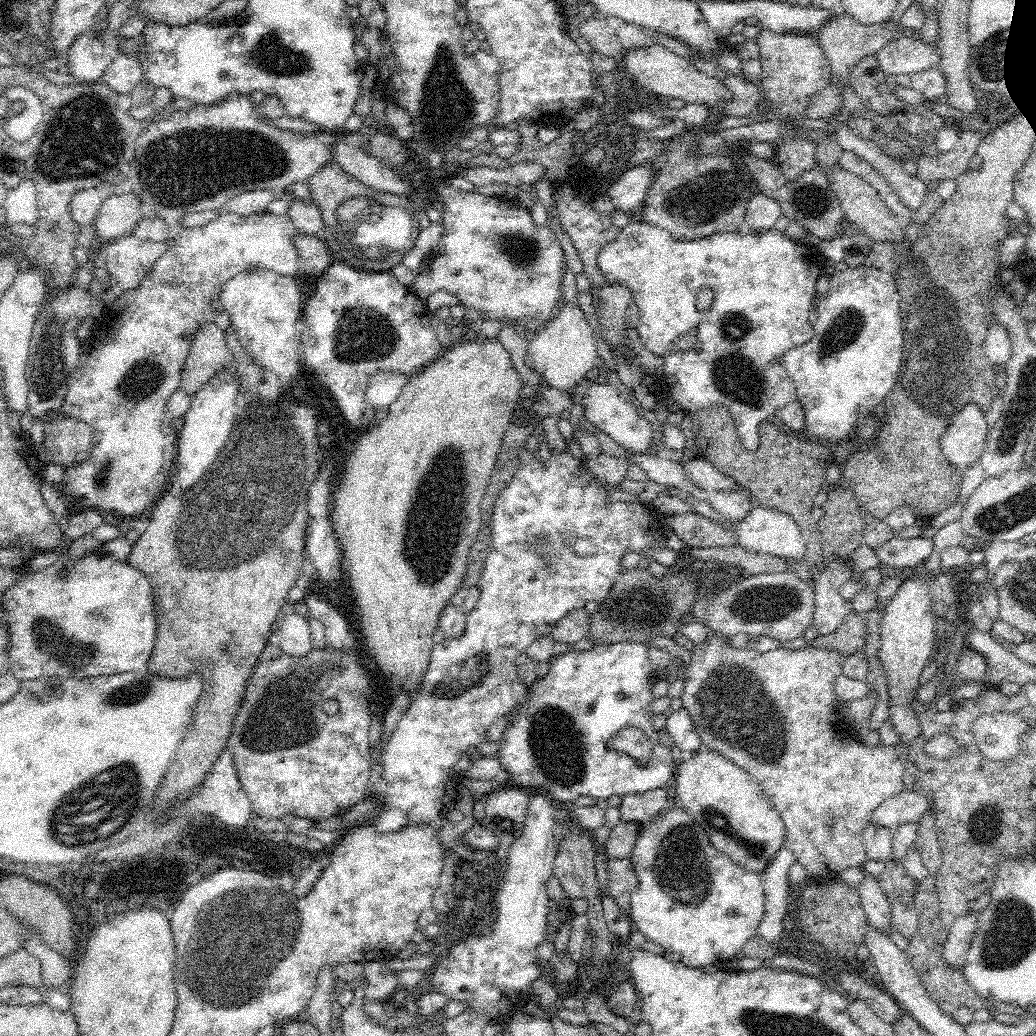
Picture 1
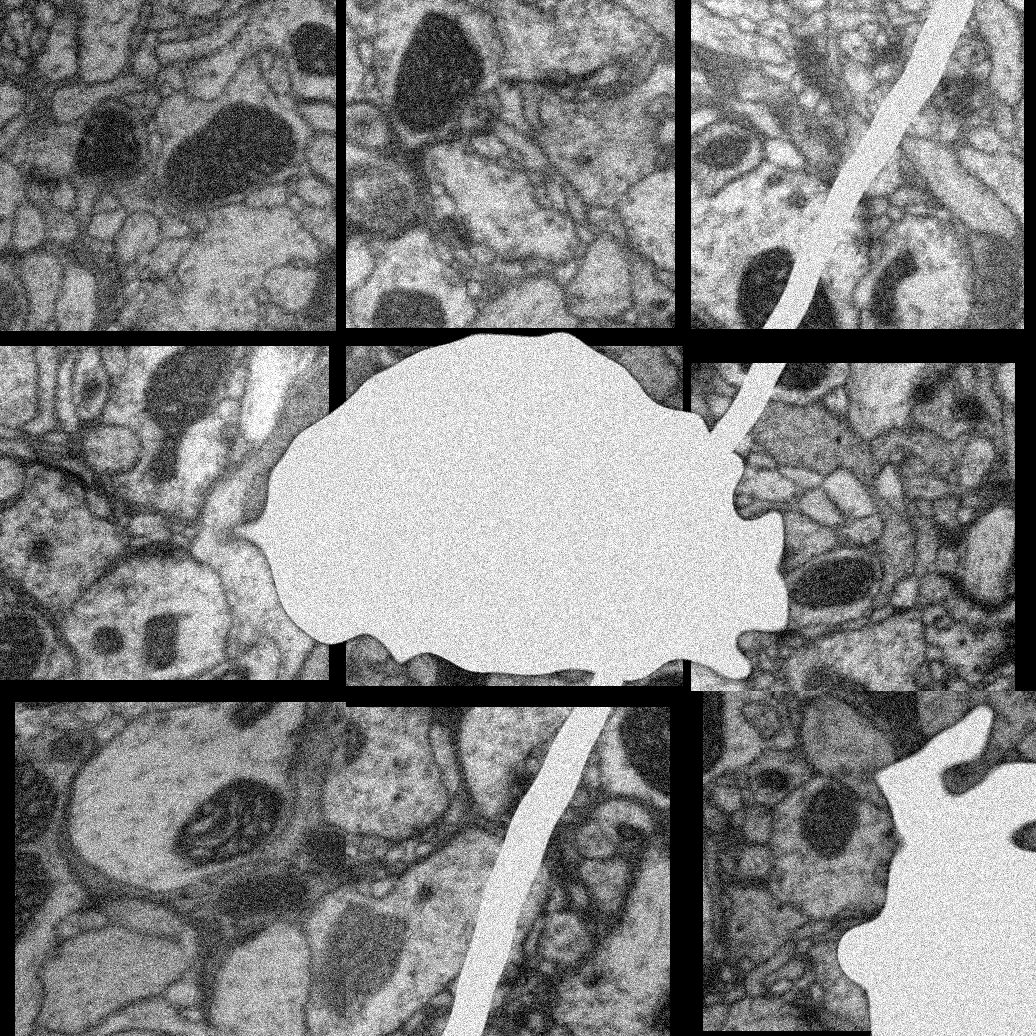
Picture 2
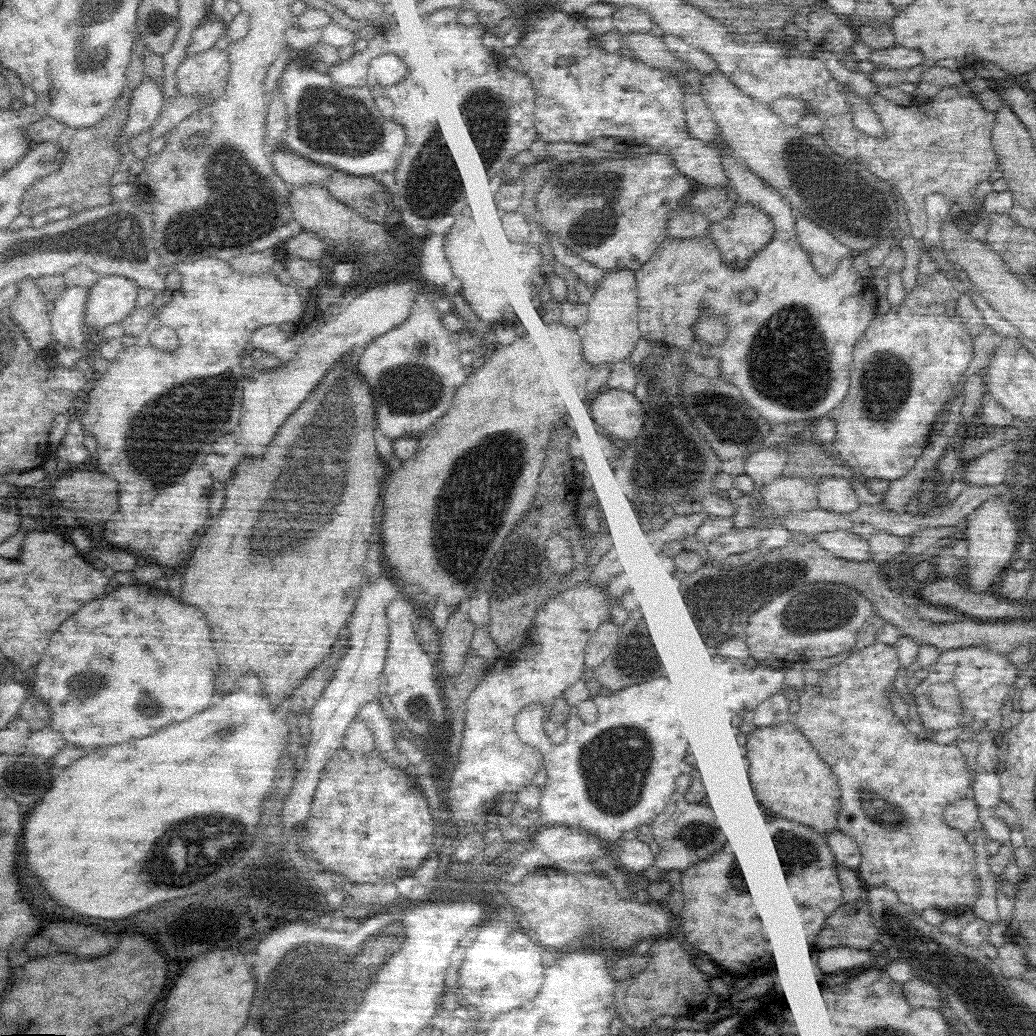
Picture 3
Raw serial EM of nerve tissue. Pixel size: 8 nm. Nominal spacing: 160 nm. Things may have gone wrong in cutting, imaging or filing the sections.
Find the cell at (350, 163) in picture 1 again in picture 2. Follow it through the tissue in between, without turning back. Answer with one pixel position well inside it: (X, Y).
(323, 117)

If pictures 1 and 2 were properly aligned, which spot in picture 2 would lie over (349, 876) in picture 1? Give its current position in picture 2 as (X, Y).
(433, 880)

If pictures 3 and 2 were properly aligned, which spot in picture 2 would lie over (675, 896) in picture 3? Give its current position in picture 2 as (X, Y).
(767, 848)

